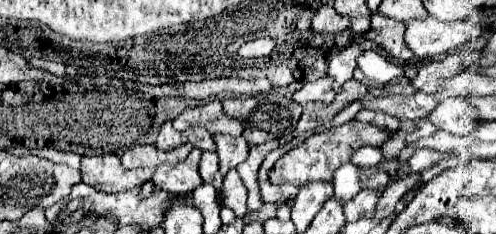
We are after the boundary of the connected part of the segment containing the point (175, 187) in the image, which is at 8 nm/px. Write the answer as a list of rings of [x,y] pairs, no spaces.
[[[192,149],[188,159],[176,167],[160,165],[152,177],[152,183],[160,191],[168,193],[190,193],[194,191],[202,179],[198,173],[198,163],[200,163],[200,149]]]

